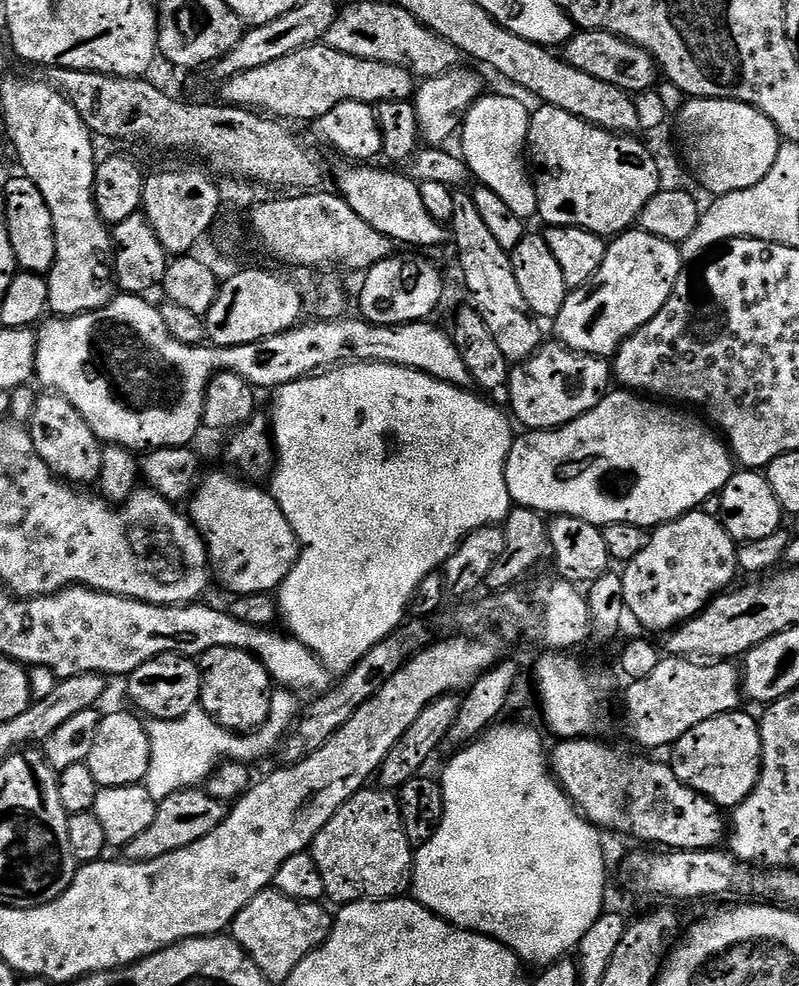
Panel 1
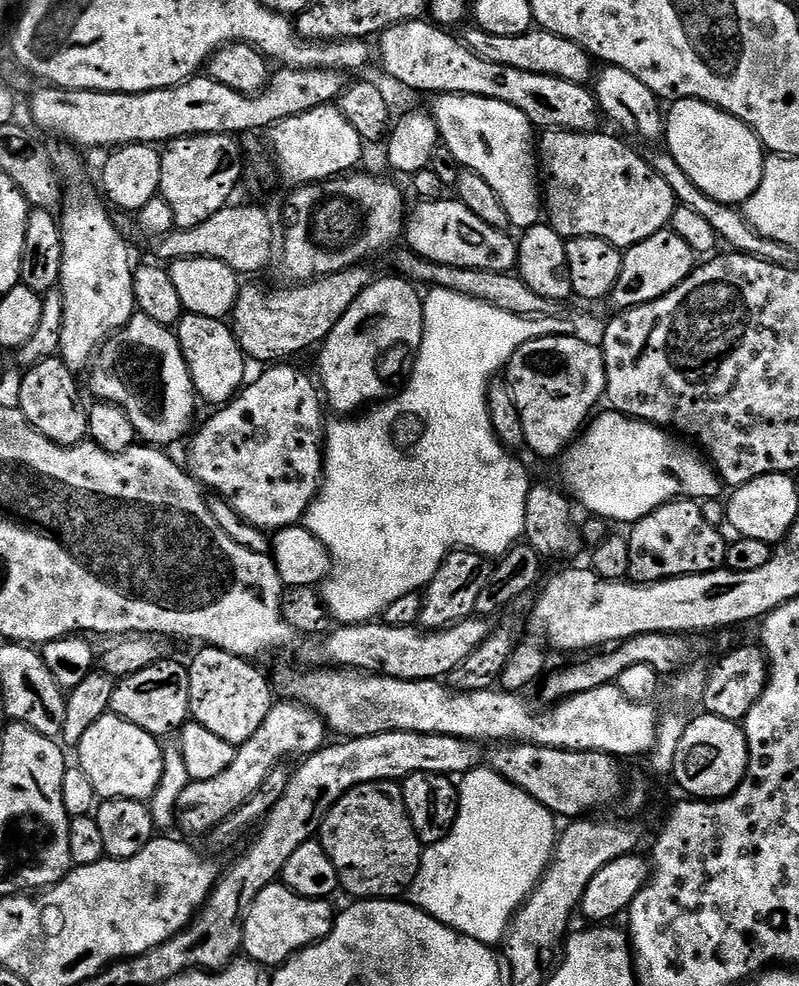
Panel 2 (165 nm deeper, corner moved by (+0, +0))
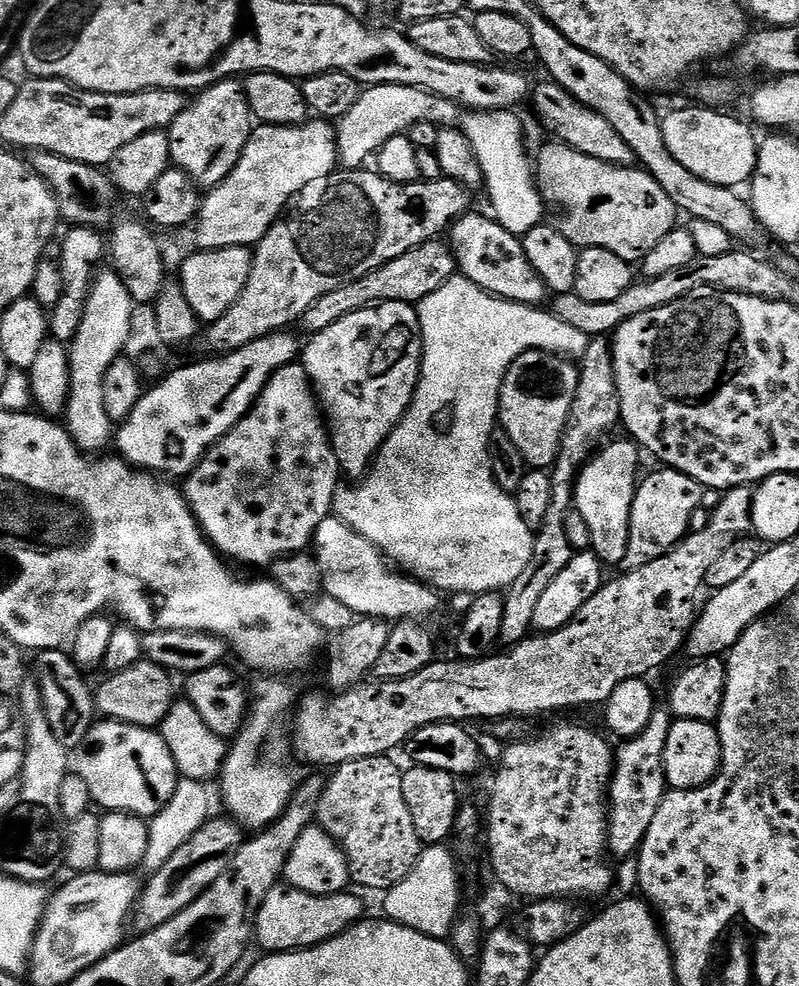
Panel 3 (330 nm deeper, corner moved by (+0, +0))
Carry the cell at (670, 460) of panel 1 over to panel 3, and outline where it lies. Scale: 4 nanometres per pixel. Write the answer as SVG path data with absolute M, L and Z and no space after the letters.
M613 439L601 447L585 464L574 489L574 511L586 518L586 526L590 526L592 539L591 551L596 553L596 557L604 566L623 565L626 546L630 542L630 514L636 497L636 467L640 464L641 453L631 439L623 439Z

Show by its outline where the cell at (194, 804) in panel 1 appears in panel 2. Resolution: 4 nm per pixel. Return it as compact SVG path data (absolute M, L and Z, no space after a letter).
M295 702L273 703L270 714L266 714L266 722L245 744L239 745L234 763L230 770L225 770L223 774L218 774L218 778L210 778L210 782L189 782L178 794L176 811L174 813L174 824L177 824L184 832L189 832L192 836L203 837L205 834L214 831L218 825L238 806L242 806L266 782L270 770L281 767L285 763L287 756L295 758L313 756L316 751L324 747L326 743L326 725L321 716L305 708L302 704Z

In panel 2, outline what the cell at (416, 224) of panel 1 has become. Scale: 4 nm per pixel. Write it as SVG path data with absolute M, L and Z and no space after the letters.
M441 198L417 203L417 208L407 213L403 239L407 247L435 264L477 268L495 272L512 272L516 268L517 241L511 240L507 231L486 226L470 209L455 198Z

